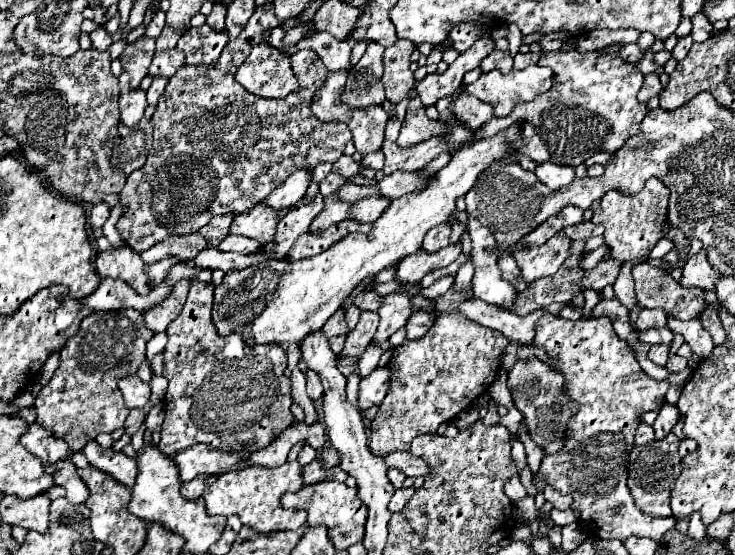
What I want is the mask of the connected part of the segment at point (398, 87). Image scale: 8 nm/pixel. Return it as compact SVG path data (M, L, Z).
M398 39L392 47L384 51L384 73L382 73L382 85L386 91L386 99L390 103L398 103L408 95L408 91L414 87L414 77L410 71L410 55L415 49L428 56L434 45L422 43L416 45L412 41Z

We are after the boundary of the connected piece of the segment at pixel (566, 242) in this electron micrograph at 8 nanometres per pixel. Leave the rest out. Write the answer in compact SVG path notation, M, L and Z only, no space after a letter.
M558 233L540 247L524 247L514 251L514 259L518 263L524 281L532 283L538 277L554 275L568 257L568 249L570 249L570 239Z

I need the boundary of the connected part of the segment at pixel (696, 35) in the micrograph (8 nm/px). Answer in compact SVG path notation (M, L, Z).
M702 11L696 13L696 17L692 17L692 33L690 35L694 41L706 41L712 35L712 25Z

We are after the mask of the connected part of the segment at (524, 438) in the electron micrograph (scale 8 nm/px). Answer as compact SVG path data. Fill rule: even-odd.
M524 419L520 421L518 437L520 437L520 441L524 443L524 449L526 449L526 455L528 455L528 465L530 465L530 469L532 469L532 473L536 473L536 471L538 471L538 465L540 465L540 461L542 461L542 449L536 447L534 441L528 437L528 433L526 433L526 429L524 429Z

